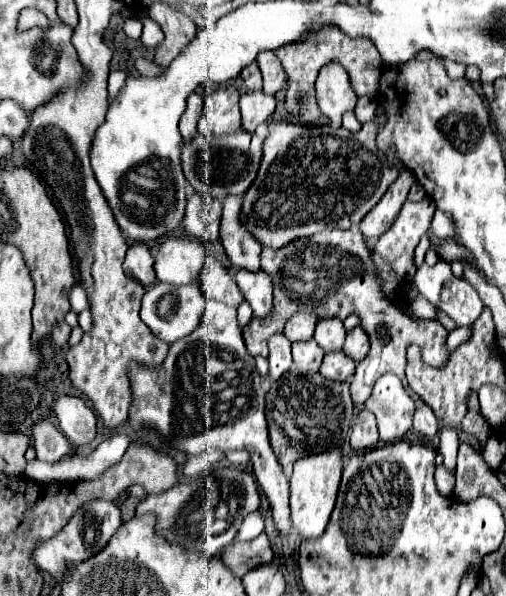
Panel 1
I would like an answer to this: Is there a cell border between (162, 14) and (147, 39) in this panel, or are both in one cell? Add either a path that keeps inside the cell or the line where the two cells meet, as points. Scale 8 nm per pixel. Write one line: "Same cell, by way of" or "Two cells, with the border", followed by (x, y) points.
Two cells, with the border (141, 17), (154, 20), (161, 26), (161, 30), (164, 32), (162, 44), (153, 51)

